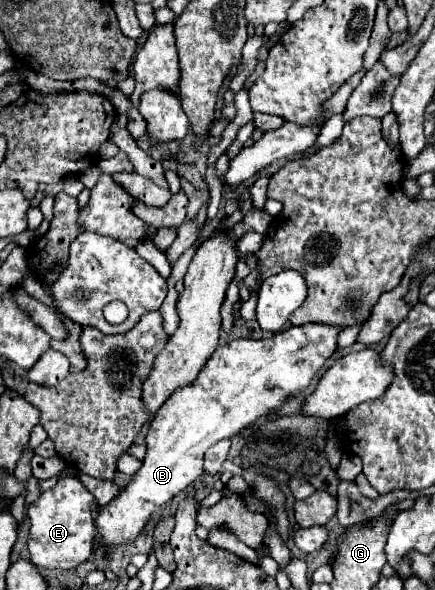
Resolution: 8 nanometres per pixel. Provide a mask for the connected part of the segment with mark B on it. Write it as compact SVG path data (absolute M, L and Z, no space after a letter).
M308 323L300 327L288 327L286 331L274 333L270 337L236 339L226 343L224 347L218 347L214 355L208 359L206 367L200 371L196 383L176 391L150 421L150 429L146 435L148 451L142 461L142 467L132 477L132 481L118 493L118 497L114 497L108 505L100 507L96 529L102 533L102 543L108 547L132 543L144 531L156 507L170 501L174 495L182 493L184 489L188 489L204 473L202 463L208 447L212 447L220 439L234 437L244 427L252 425L258 417L264 417L270 409L280 407L290 395L304 391L314 379L316 371L336 351L336 337L340 331L342 331L340 327Z

